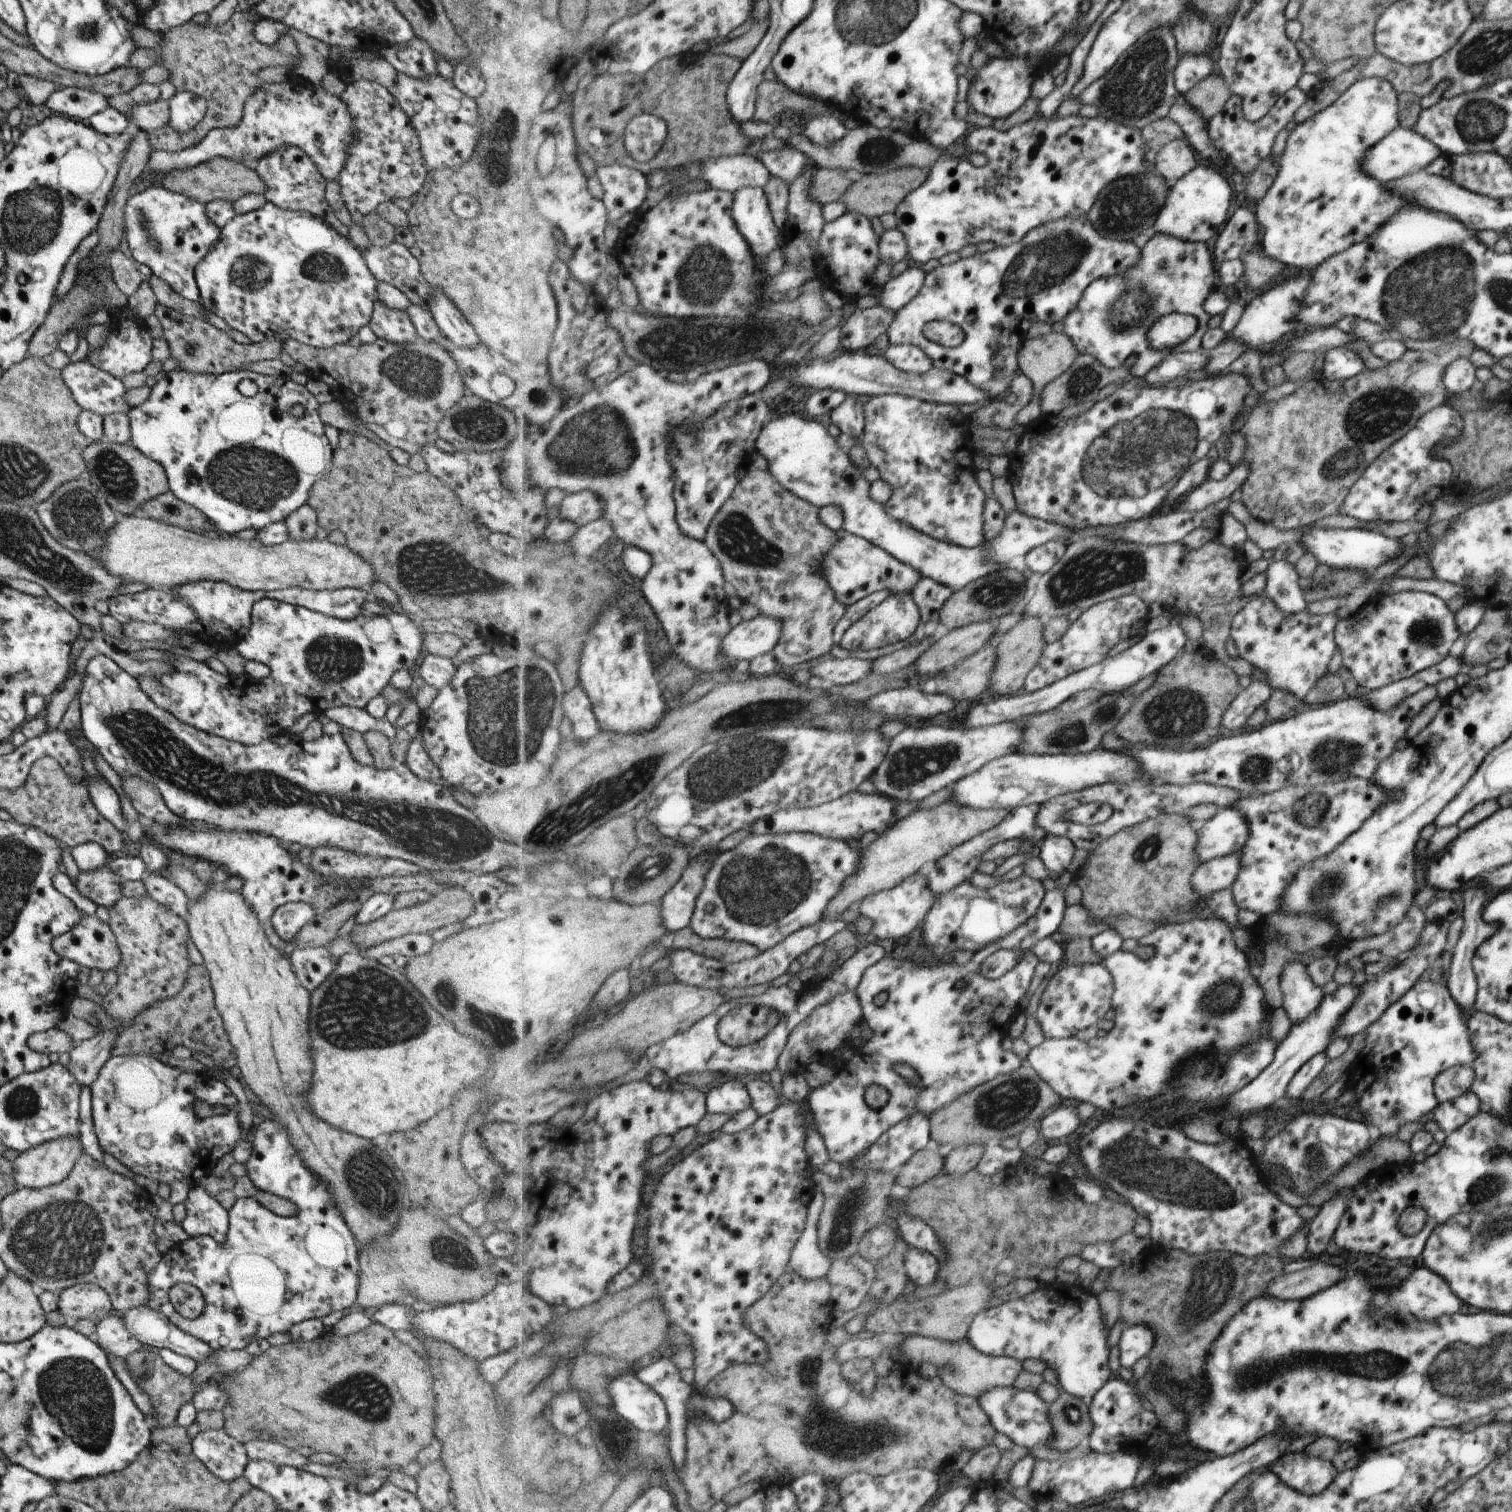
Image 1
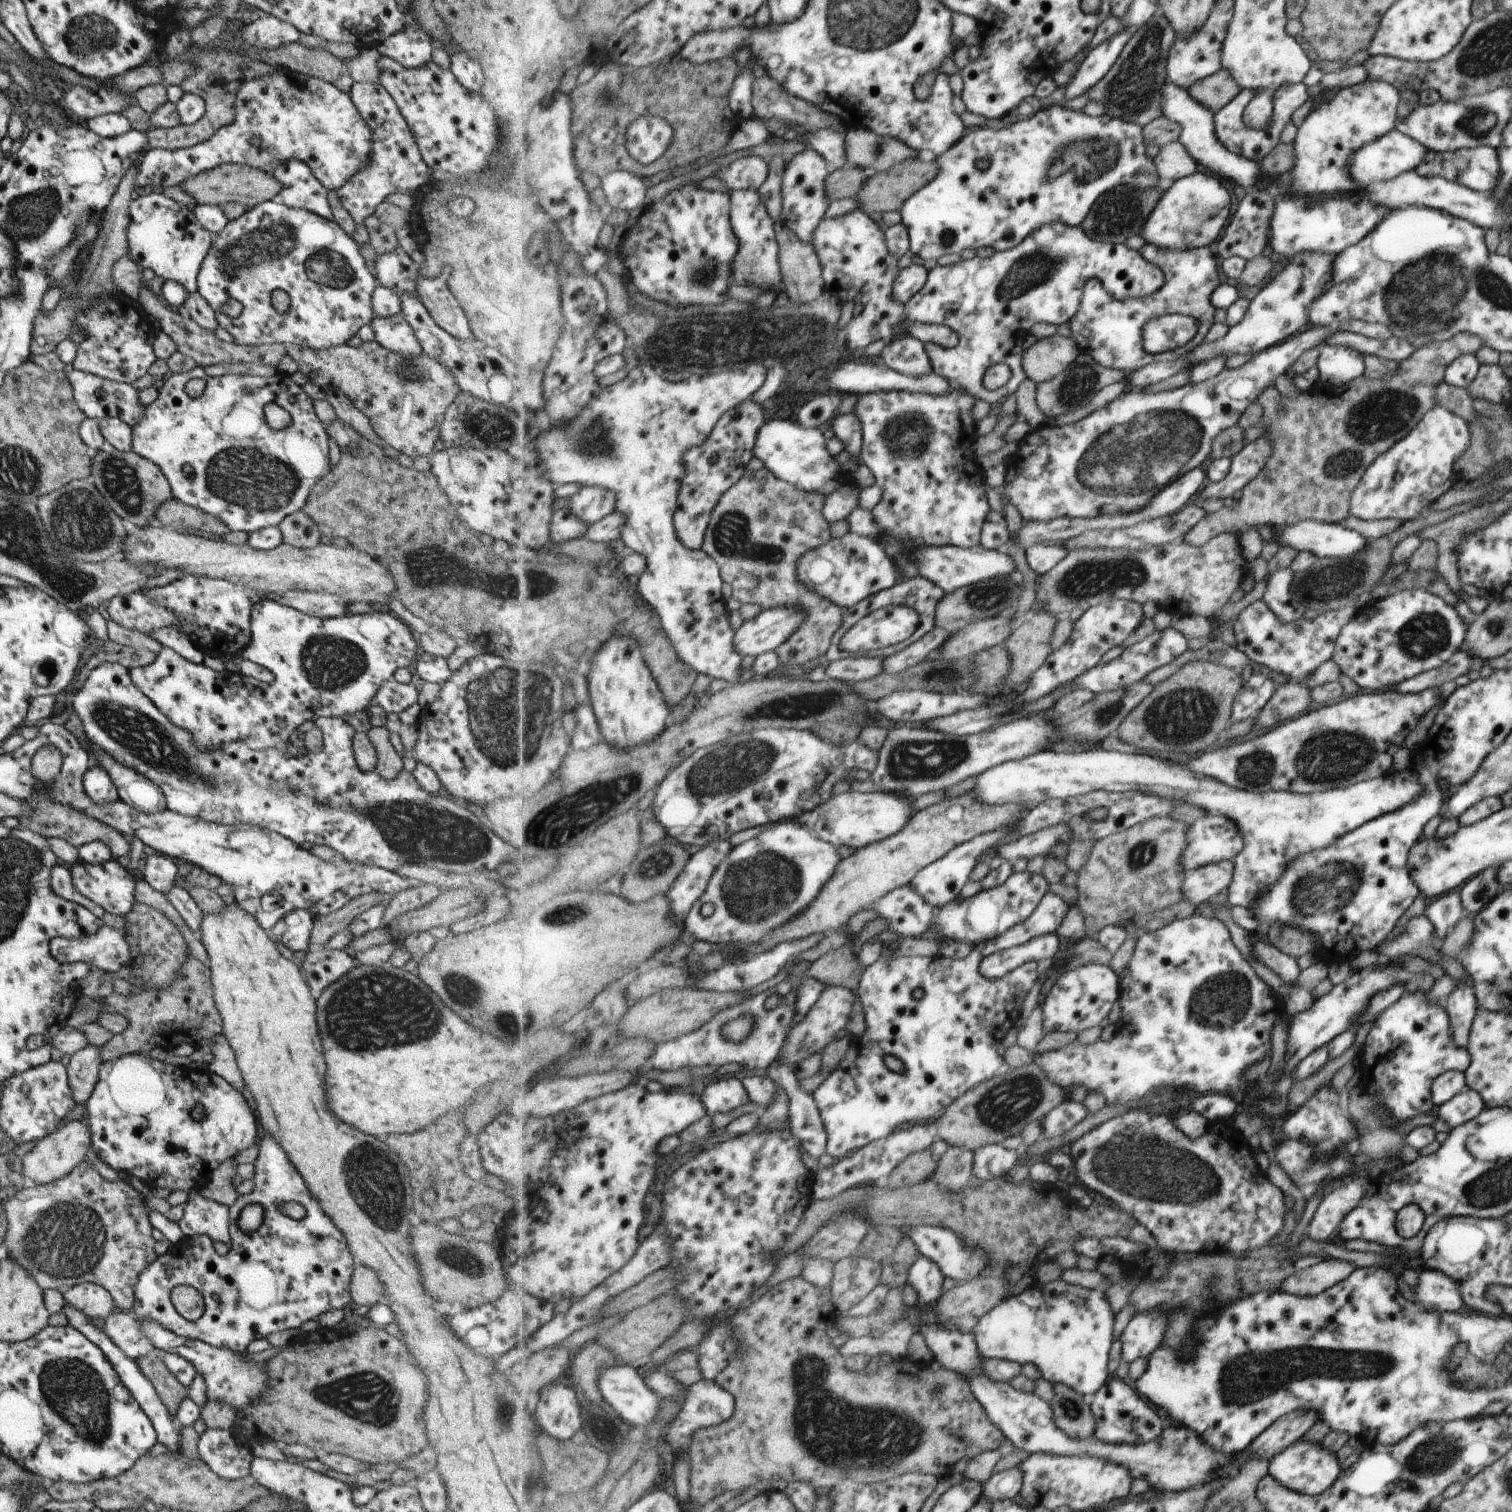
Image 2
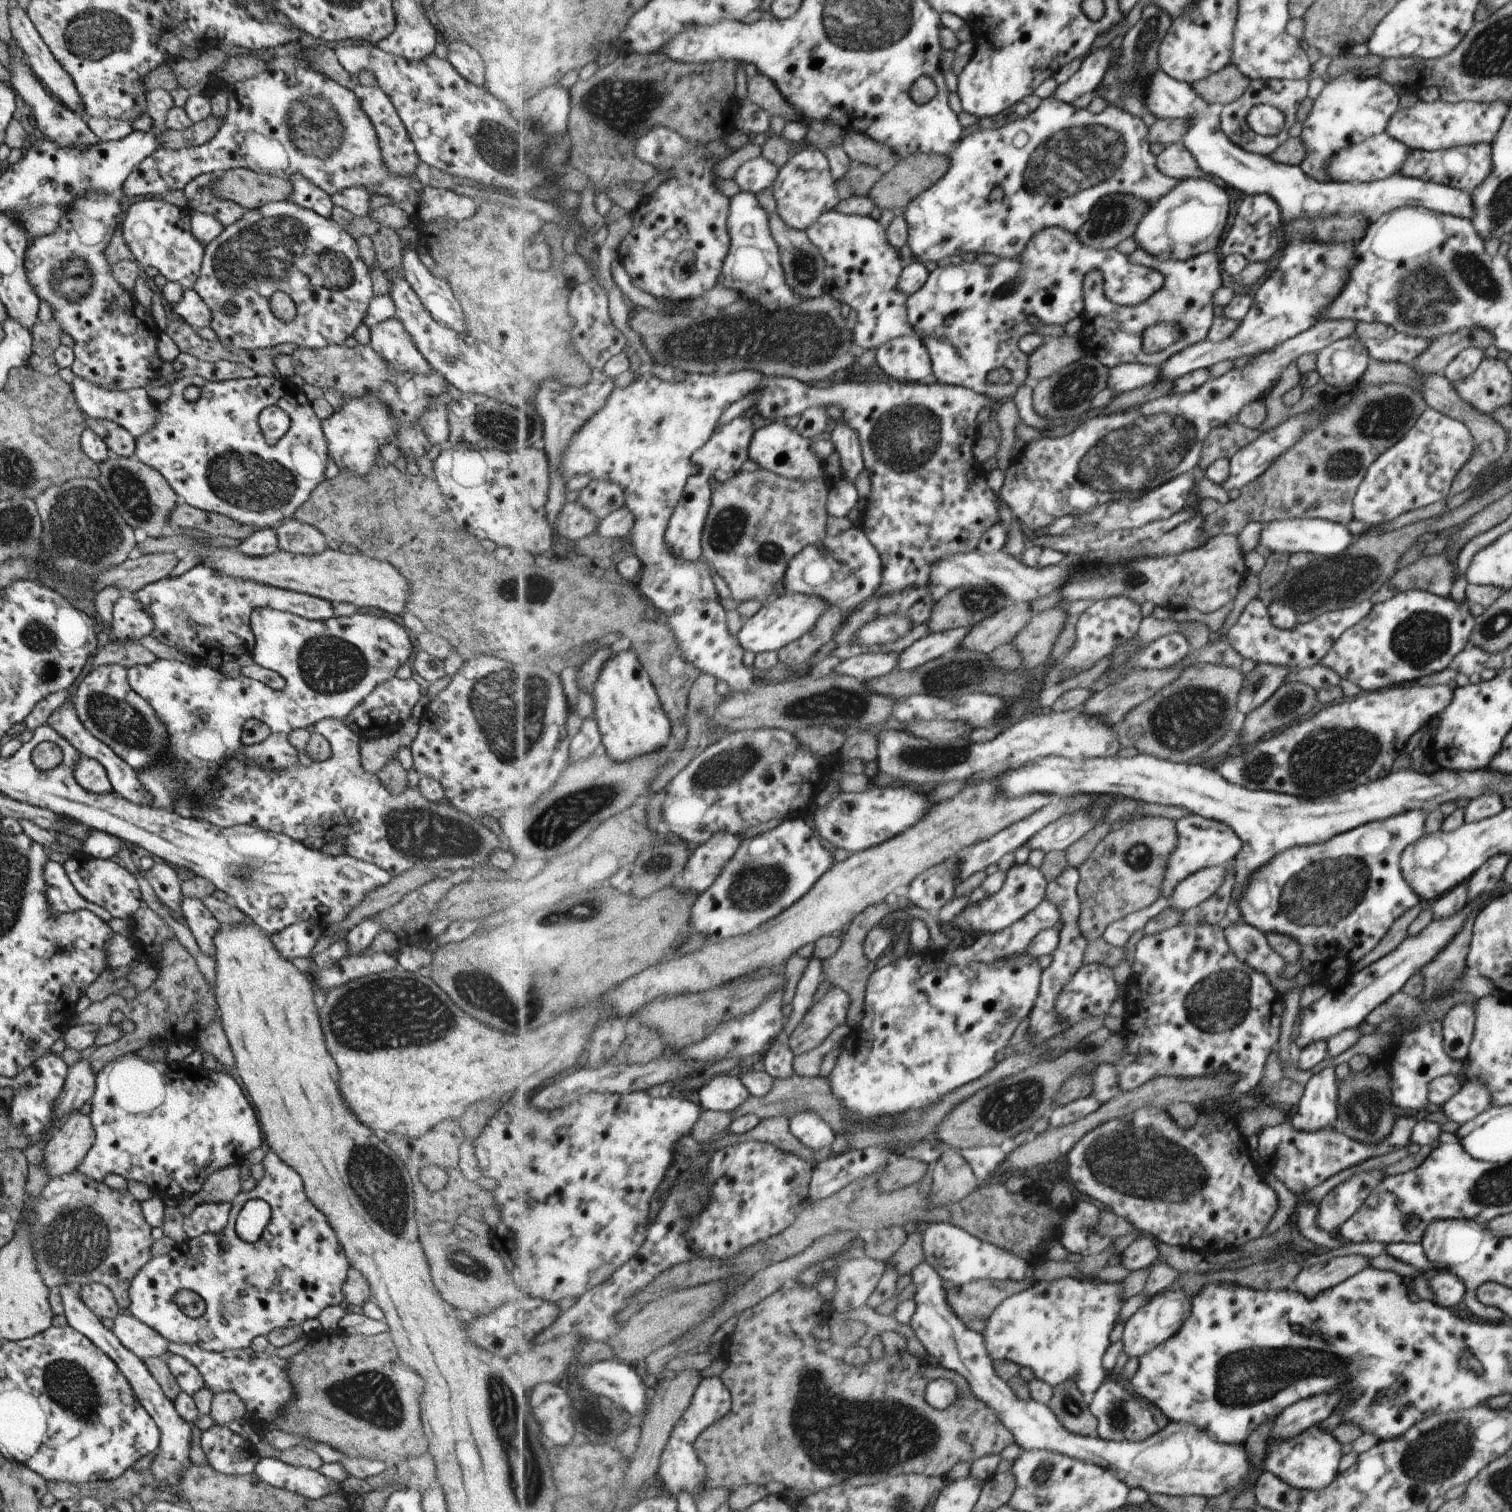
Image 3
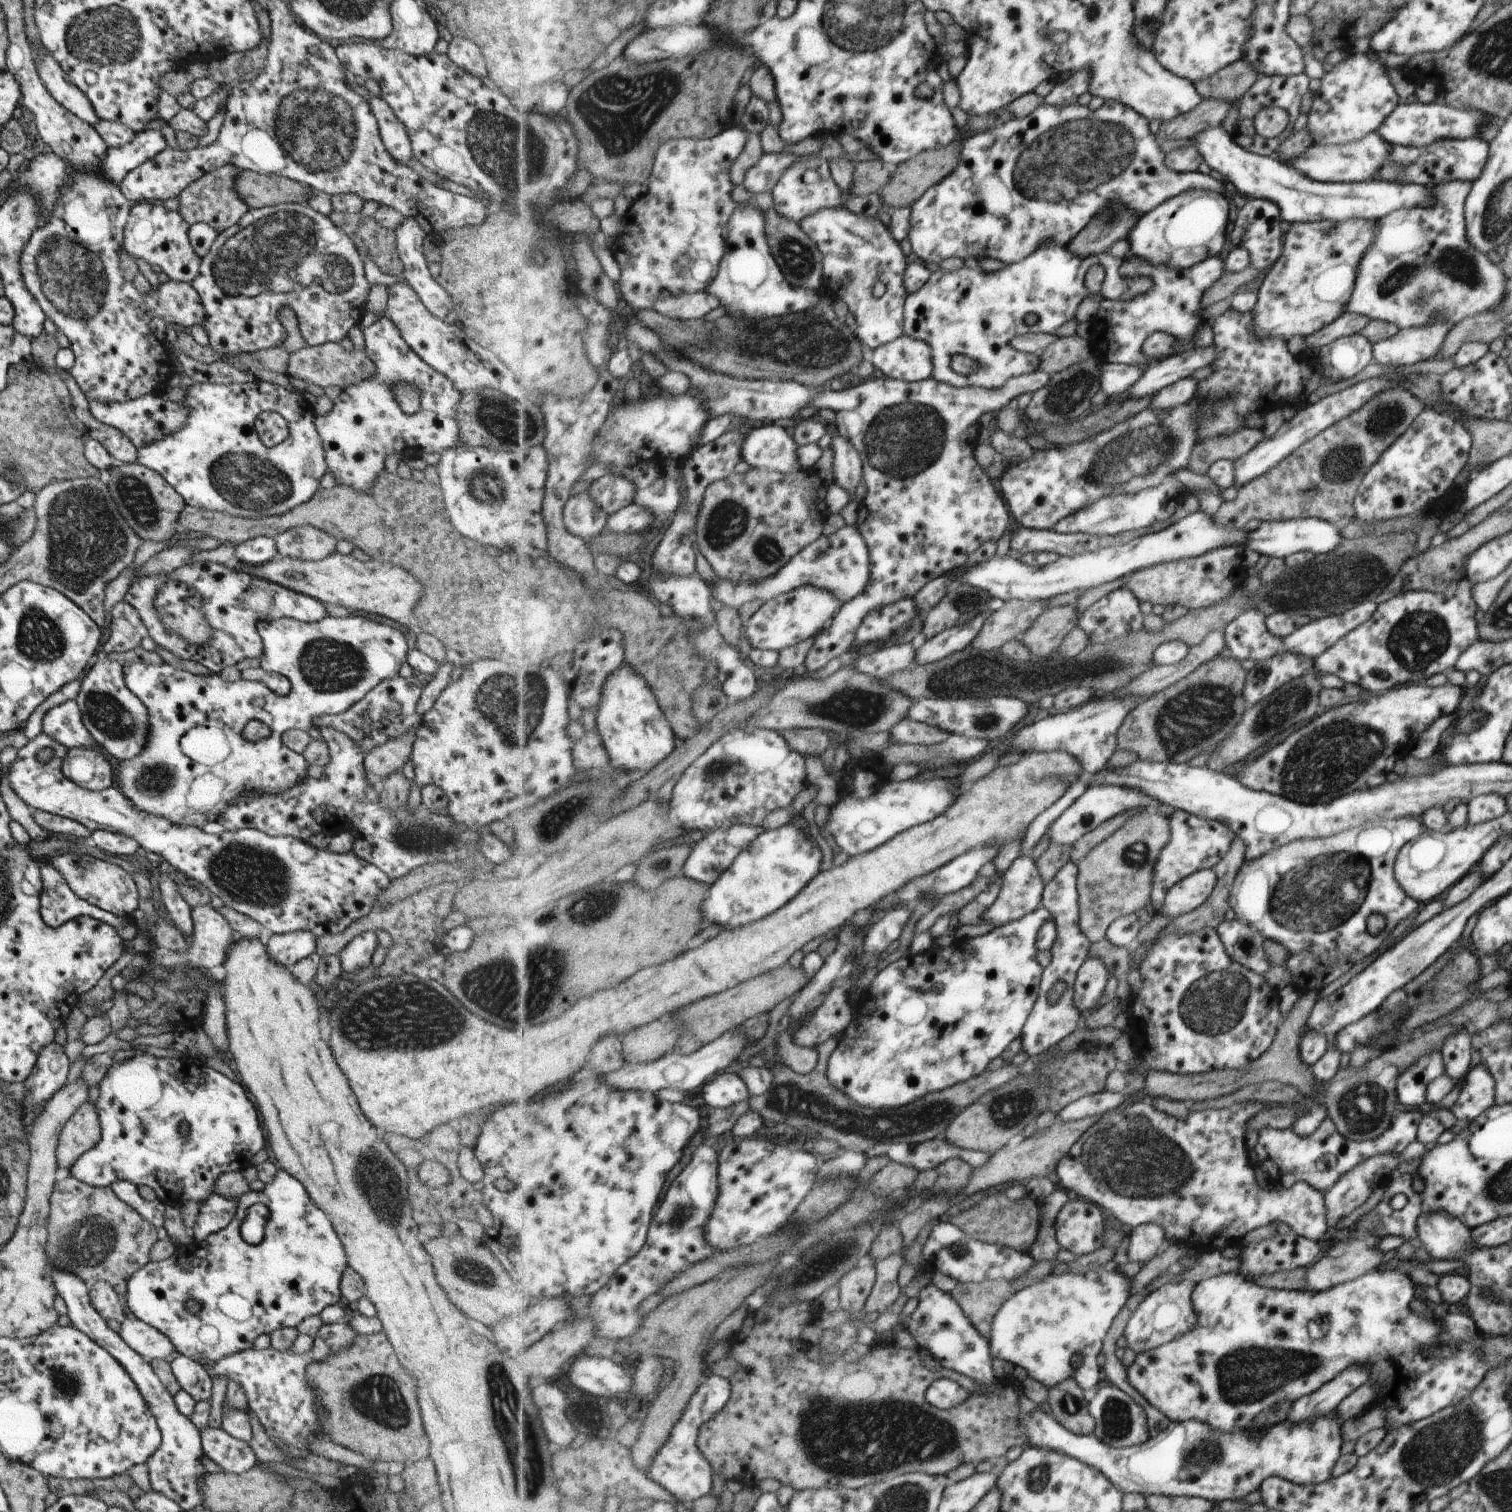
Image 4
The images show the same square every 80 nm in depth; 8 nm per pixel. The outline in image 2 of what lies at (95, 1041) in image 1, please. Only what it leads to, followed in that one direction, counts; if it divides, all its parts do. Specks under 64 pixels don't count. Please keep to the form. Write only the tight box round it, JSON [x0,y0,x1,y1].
[66,1044,101,1104]

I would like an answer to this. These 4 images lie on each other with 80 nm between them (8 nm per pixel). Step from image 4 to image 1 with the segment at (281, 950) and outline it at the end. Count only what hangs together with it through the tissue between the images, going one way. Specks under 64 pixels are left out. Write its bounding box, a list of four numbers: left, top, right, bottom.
[269,903,315,946]

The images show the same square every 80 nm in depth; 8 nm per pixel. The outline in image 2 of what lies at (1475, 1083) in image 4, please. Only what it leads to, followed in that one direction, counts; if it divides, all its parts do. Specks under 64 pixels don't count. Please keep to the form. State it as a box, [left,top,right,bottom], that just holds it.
[1433,1088,1484,1129]

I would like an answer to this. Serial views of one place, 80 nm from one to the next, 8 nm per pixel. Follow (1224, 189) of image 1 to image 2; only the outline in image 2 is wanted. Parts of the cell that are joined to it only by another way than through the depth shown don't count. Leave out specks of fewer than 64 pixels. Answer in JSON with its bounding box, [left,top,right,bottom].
[1142,172,1231,251]

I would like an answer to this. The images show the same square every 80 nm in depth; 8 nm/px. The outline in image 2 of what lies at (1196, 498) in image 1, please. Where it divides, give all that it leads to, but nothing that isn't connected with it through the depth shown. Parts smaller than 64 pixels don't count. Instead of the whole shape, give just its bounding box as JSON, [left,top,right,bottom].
[1200,436,1272,498]

